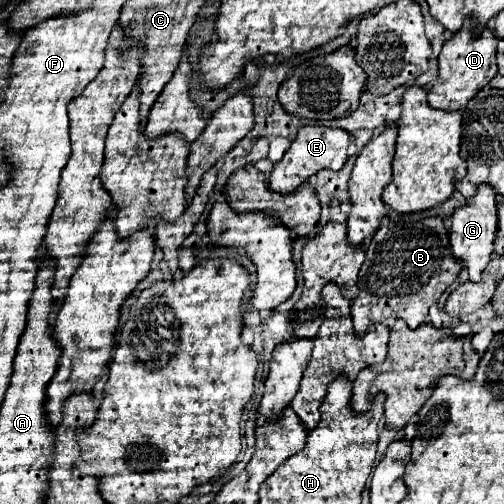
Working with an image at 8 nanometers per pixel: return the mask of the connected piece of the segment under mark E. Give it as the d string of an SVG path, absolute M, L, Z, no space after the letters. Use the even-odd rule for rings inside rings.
M302 126L290 144L288 152L280 162L274 164L274 170L270 174L270 188L274 192L292 192L300 184L304 184L312 174L316 174L322 168L340 170L344 162L348 160L348 144L350 134L342 128L328 128L328 126Z

